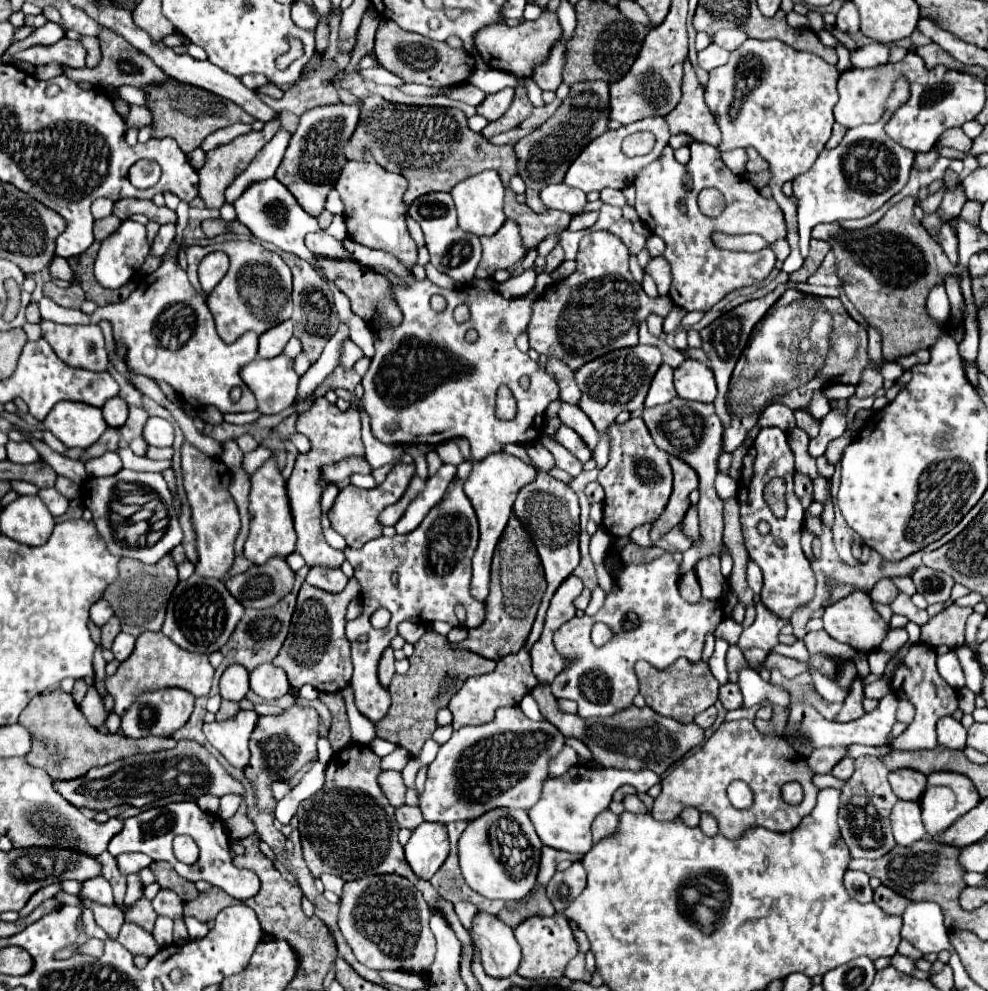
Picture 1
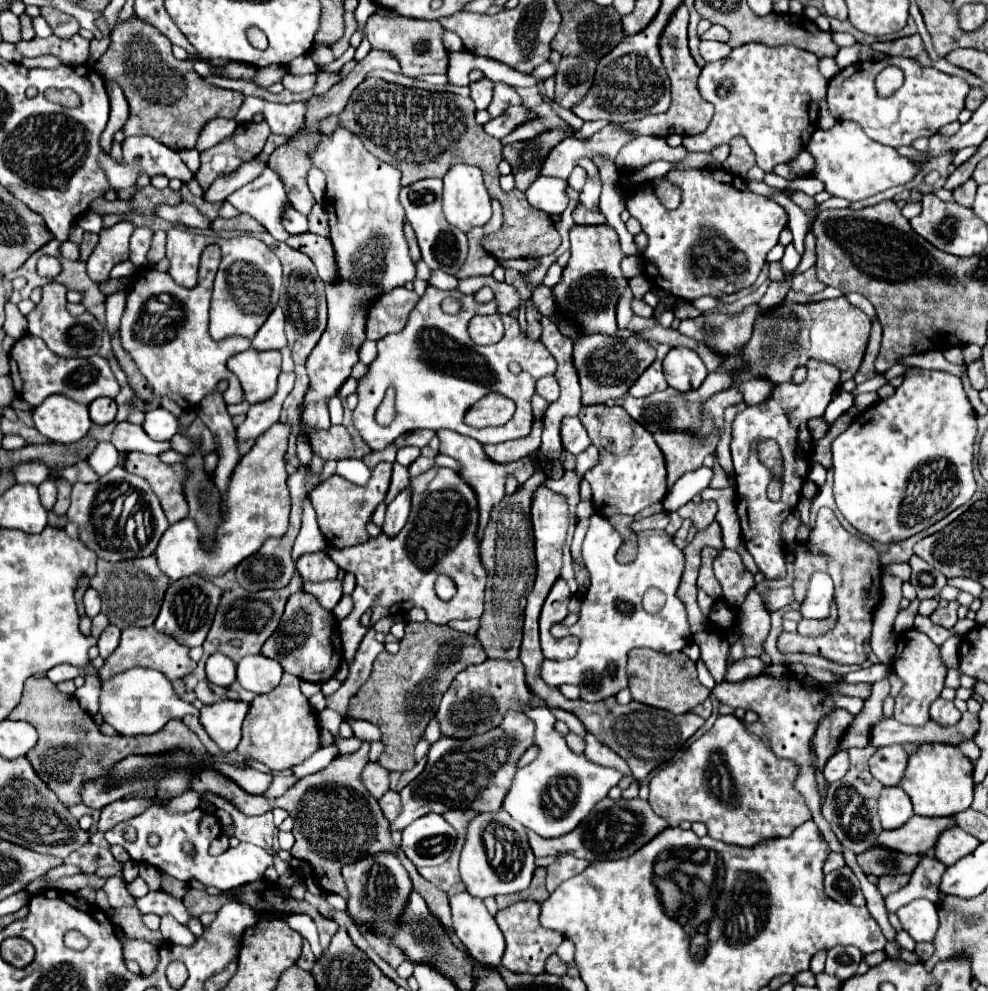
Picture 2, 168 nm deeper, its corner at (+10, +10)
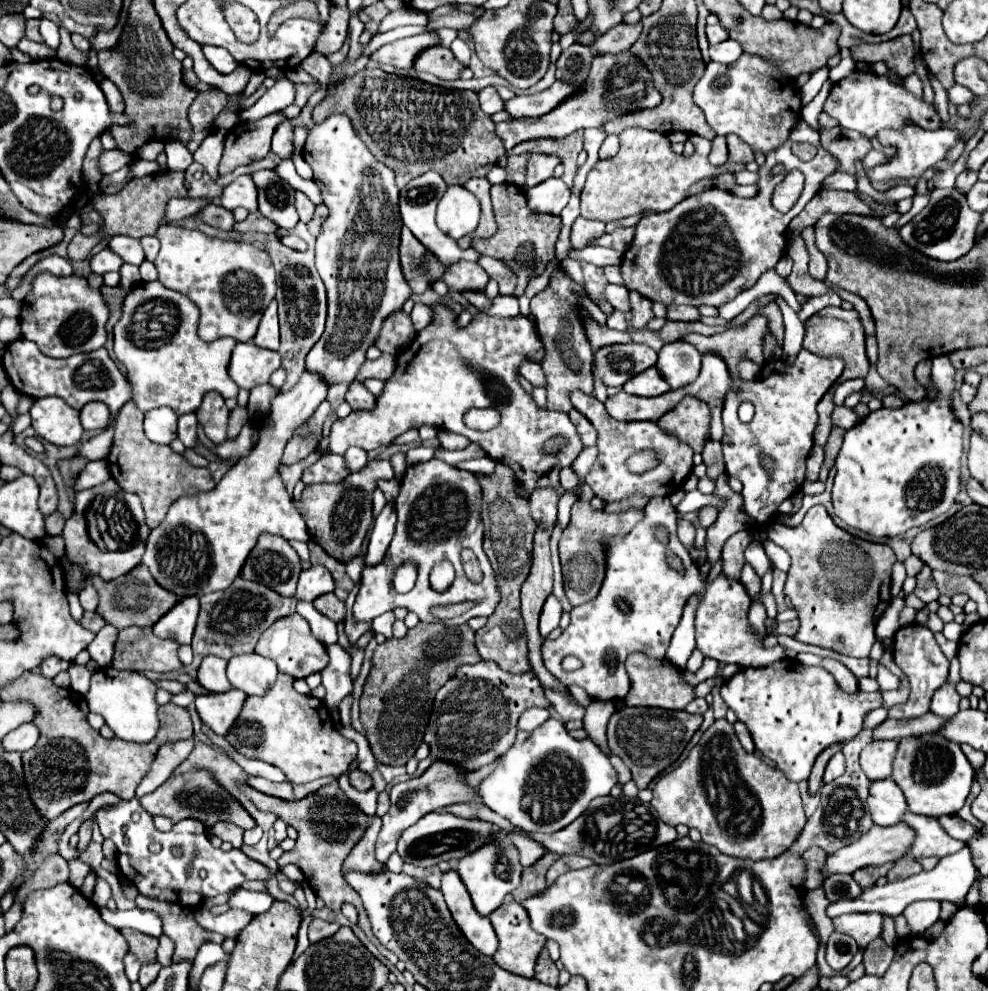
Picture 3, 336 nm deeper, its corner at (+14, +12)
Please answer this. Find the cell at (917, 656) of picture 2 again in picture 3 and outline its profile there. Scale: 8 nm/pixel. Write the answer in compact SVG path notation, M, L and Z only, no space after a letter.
M912 623L912 625L898 629L898 633L894 635L894 661L904 671L904 675L910 679L912 691L910 691L908 701L902 705L890 707L888 715L894 719L912 719L912 717L920 717L920 715L928 713L932 695L948 679L948 667L950 667L950 661L940 651L940 647L934 639L934 633L918 623Z

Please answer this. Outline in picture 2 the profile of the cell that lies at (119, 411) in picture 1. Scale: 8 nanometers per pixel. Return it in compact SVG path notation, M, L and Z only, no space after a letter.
M98 397L88 405L88 409L90 409L90 419L98 425L106 425L116 419L116 401L114 399Z

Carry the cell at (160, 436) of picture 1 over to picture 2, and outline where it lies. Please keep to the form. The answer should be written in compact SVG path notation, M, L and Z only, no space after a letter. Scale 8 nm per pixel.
M158 407L158 409L146 411L142 429L154 441L168 441L178 431L178 419L172 413L168 413L166 409Z

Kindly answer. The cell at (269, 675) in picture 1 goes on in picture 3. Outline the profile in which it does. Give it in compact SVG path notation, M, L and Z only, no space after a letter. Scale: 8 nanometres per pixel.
M250 653L232 657L226 673L232 687L244 691L246 695L264 695L274 685L278 667L272 659Z

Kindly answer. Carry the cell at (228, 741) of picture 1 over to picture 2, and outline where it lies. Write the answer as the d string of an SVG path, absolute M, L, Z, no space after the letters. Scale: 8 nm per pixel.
M216 701L200 709L200 725L206 729L210 739L220 747L220 751L234 751L240 743L240 727L248 713L248 703L244 701Z

